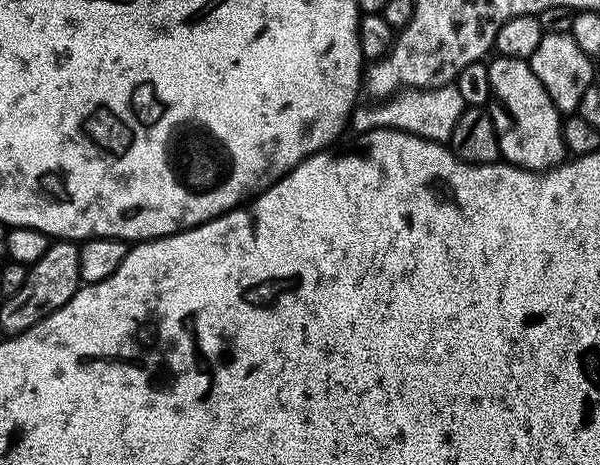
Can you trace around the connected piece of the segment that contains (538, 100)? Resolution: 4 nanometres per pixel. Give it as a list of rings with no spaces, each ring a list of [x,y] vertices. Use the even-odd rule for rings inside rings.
[[[494,57],[494,62],[488,63],[491,72],[492,101],[497,102],[495,121],[499,131],[497,139],[501,149],[501,158],[510,166],[520,166],[522,170],[536,170],[544,172],[552,170],[554,166],[562,165],[566,161],[567,151],[561,135],[563,115],[555,108],[551,96],[547,96],[547,88],[539,84],[539,76],[531,72],[528,61],[523,58]]]

